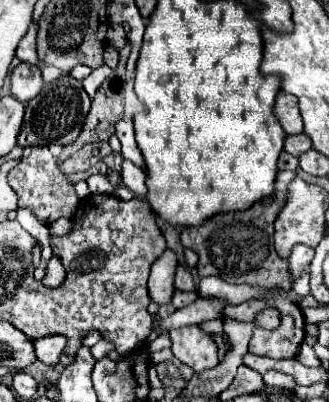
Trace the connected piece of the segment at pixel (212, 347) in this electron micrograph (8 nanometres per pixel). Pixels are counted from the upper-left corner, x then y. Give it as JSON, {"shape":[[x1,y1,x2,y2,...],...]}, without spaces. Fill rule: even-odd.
{"shape":[[197,325,189,327,179,327,171,329,169,337,173,341,173,355,183,361,187,367,191,367,195,373,213,369,219,359,217,359,217,345,211,335,201,331]]}

